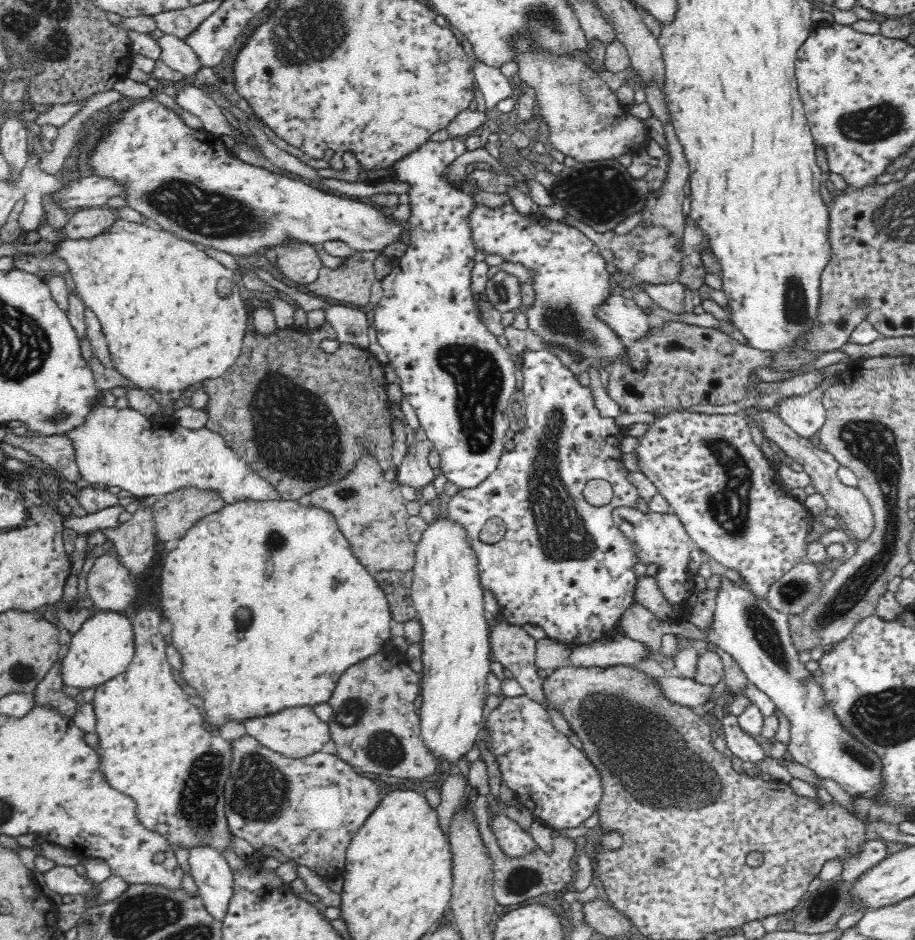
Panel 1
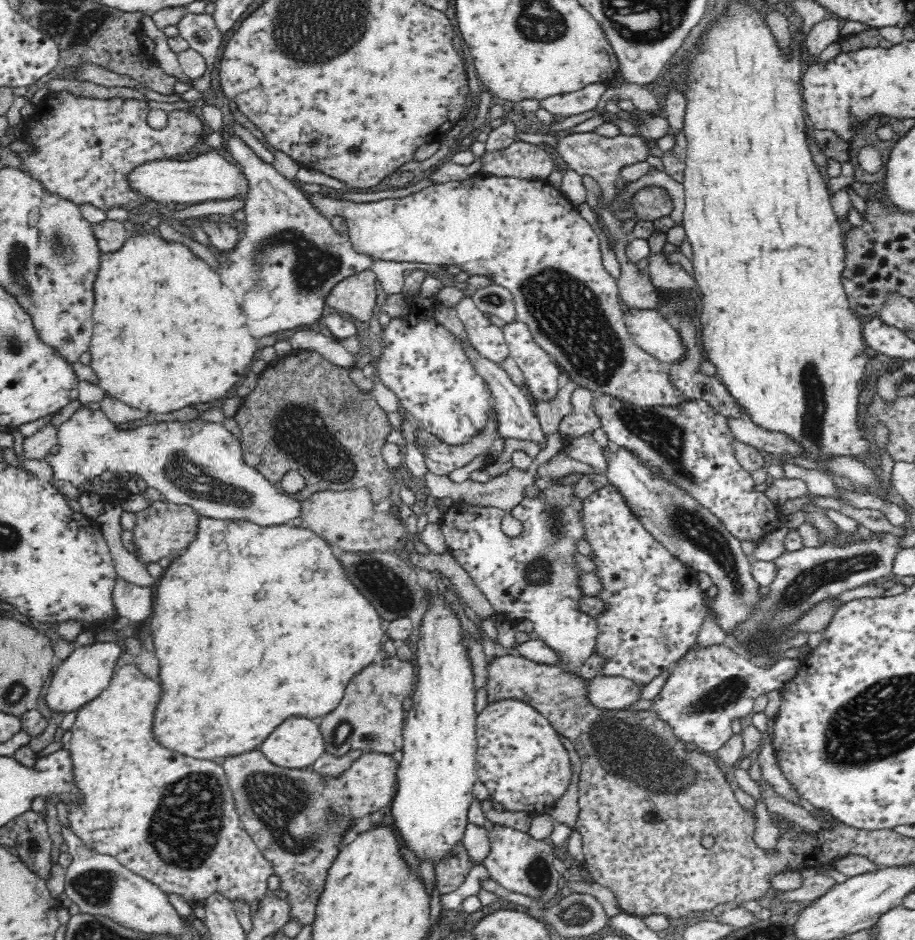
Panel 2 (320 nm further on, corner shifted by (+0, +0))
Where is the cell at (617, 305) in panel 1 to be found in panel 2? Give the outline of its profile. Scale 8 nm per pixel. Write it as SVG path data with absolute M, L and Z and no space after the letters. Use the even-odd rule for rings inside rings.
M631 308L623 319L634 342L658 362L672 364L683 358L685 348L678 331L660 310Z

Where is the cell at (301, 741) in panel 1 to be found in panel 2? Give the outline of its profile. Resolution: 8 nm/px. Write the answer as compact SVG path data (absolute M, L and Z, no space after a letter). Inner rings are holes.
M294 716L280 723L260 744L272 763L293 769L311 767L325 752L324 735L310 718Z

